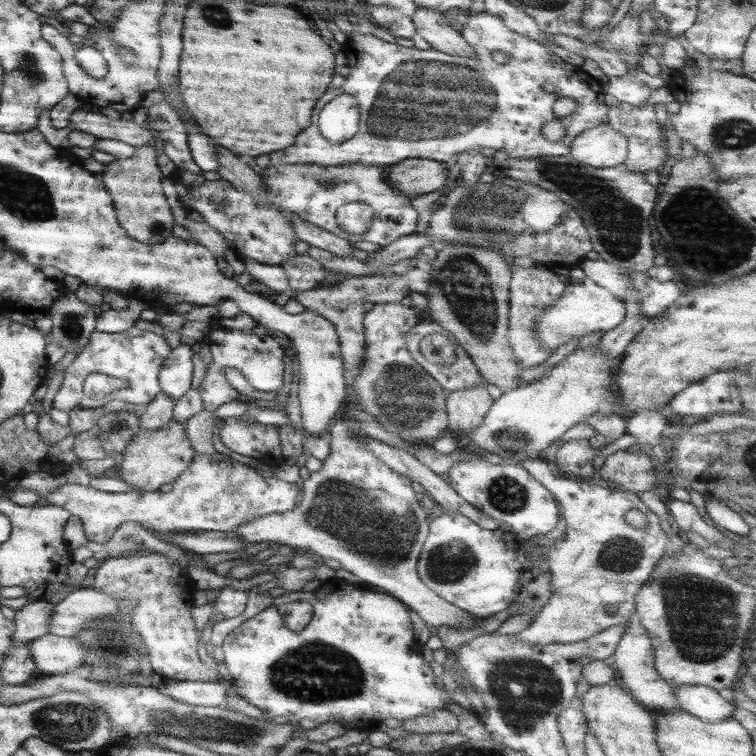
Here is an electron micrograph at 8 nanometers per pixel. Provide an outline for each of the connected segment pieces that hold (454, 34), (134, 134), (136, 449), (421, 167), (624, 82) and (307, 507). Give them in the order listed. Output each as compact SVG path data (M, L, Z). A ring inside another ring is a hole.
M417 8L411 16L415 24L414 32L419 34L417 40L425 40L433 50L451 54L451 56L474 56L475 50L467 46L462 34L451 28L451 19L442 13L425 8Z
M77 108L69 115L68 124L73 128L95 138L124 142L133 148L153 144L155 133L147 130L143 124L137 125L132 120L122 118L110 120L100 112Z
M172 419L153 432L137 430L133 434L123 451L123 457L116 463L117 476L125 484L133 486L135 492L157 491L159 486L172 483L187 468L194 456L195 452L185 438L185 426Z
M407 158L385 170L387 183L410 199L441 189L448 171L442 162L423 158Z
M637 68L635 72L608 78L607 84L602 88L602 94L609 94L618 102L625 102L634 108L647 100L653 90L665 87L667 82L657 75L650 76L641 68Z
M338 417L337 419L331 422L331 425L327 429L330 434L329 439L329 454L321 461L321 467L319 467L318 471L309 473L309 477L303 481L301 484L301 492L303 495L301 496L301 501L299 505L295 505L291 510L287 510L284 513L273 513L266 515L259 515L258 518L253 518L240 526L237 526L232 532L233 534L237 534L239 536L239 540L243 542L243 544L259 544L259 542L275 542L275 544L281 544L283 546L287 545L291 549L295 548L303 548L309 549L309 552L313 552L313 554L317 554L317 556L321 556L321 558L331 558L331 560L335 560L335 562L339 562L340 568L343 570L347 570L349 574L353 574L353 576L357 576L359 580L361 580L366 586L373 588L377 592L383 592L384 594L391 595L393 598L401 601L407 608L416 612L417 616L425 622L425 626L428 628L437 628L437 627L453 627L455 629L471 629L471 627L477 627L479 625L479 621L483 621L481 618L477 618L477 616L473 616L473 614L469 614L461 608L457 608L457 606L453 606L453 604L449 604L449 602L445 602L442 598L439 598L437 594L435 594L432 590L429 590L425 584L419 580L419 576L417 576L416 572L416 564L417 559L419 558L419 553L421 547L423 546L423 542L428 535L428 524L431 514L435 514L436 512L427 512L427 509L424 509L419 504L418 495L411 489L411 481L400 474L395 473L395 471L389 469L389 467L385 466L365 445L363 445L363 441L361 441L361 437L353 437L357 436L355 431L351 431L347 424L345 424L346 417Z

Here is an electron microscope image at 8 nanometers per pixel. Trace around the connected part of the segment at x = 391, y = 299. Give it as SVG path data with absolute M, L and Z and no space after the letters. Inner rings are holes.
M424 266L409 269L399 276L393 274L371 275L369 277L349 277L340 282L325 287L316 287L307 291L295 291L290 299L299 303L305 311L327 320L338 336L339 352L342 367L351 374L359 373L363 356L365 356L365 339L363 327L360 324L360 309L363 304L399 303L403 297L408 297L408 292L425 294L431 285L430 274Z

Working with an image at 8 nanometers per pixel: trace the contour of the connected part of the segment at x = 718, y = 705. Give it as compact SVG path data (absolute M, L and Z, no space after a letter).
M683 685L673 687L673 698L682 711L700 722L715 723L732 716L734 706L723 700L725 694L706 686Z

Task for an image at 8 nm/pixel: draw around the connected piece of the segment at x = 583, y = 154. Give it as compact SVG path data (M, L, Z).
M605 122L577 134L569 144L567 155L593 168L611 168L624 162L626 152L627 137Z

